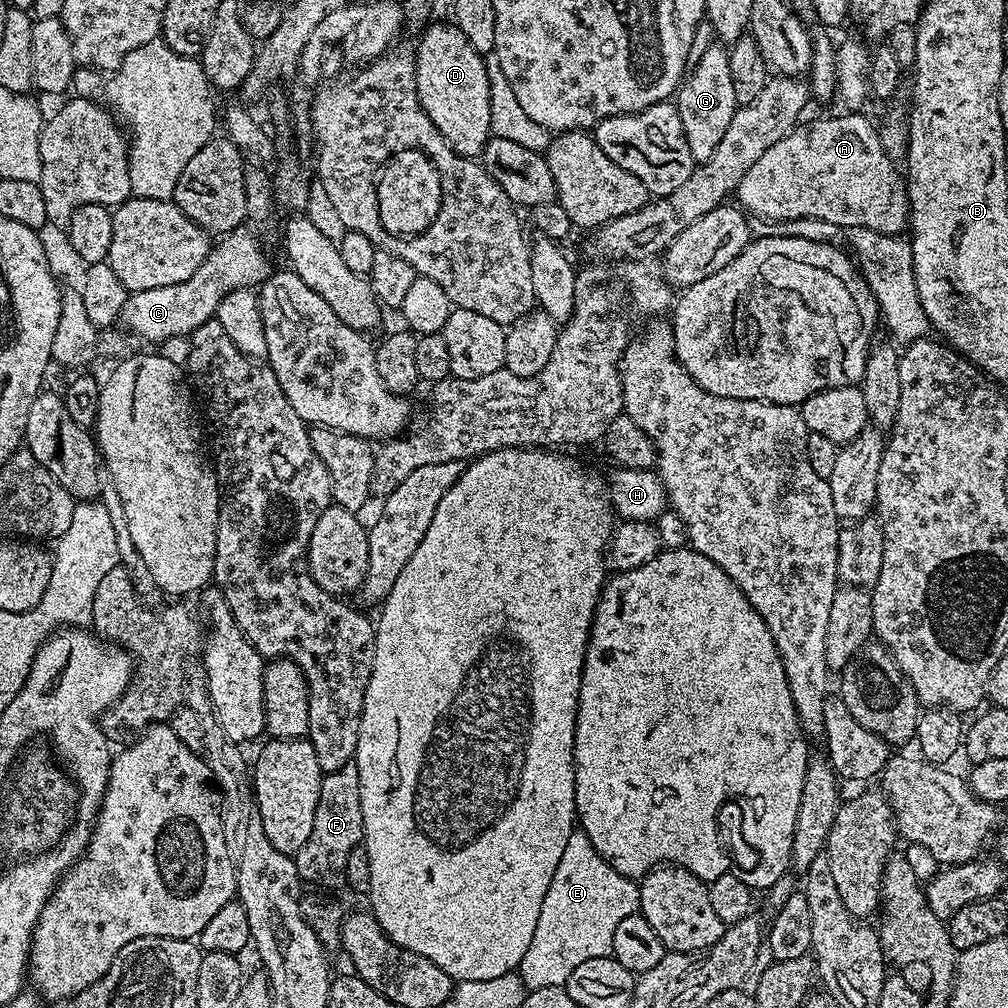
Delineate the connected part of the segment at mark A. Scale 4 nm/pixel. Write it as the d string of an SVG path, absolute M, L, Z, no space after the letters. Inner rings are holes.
M860 112L846 113L801 123L766 150L739 183L736 191L739 205L753 217L756 215L773 222L808 217L834 223L841 230L866 226L882 234L901 235L909 227L911 217L907 183L901 171L899 174L896 170L897 163L882 150L877 125L858 114Z

